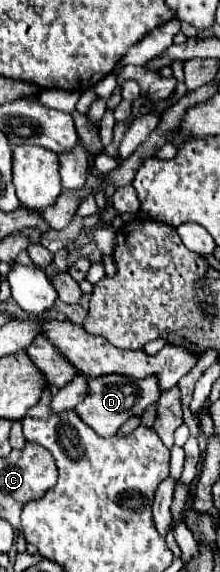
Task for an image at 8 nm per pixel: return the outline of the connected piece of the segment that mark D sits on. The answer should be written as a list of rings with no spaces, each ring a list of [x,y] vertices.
[[[108,374],[108,376],[100,376],[100,378],[94,378],[94,380],[88,380],[88,384],[90,384],[90,394],[74,410],[102,438],[114,436],[118,432],[118,428],[126,420],[130,420],[132,416],[142,416],[144,410],[150,404],[158,402],[158,398],[162,394],[162,388],[160,388],[156,376],[134,380],[132,376]]]

